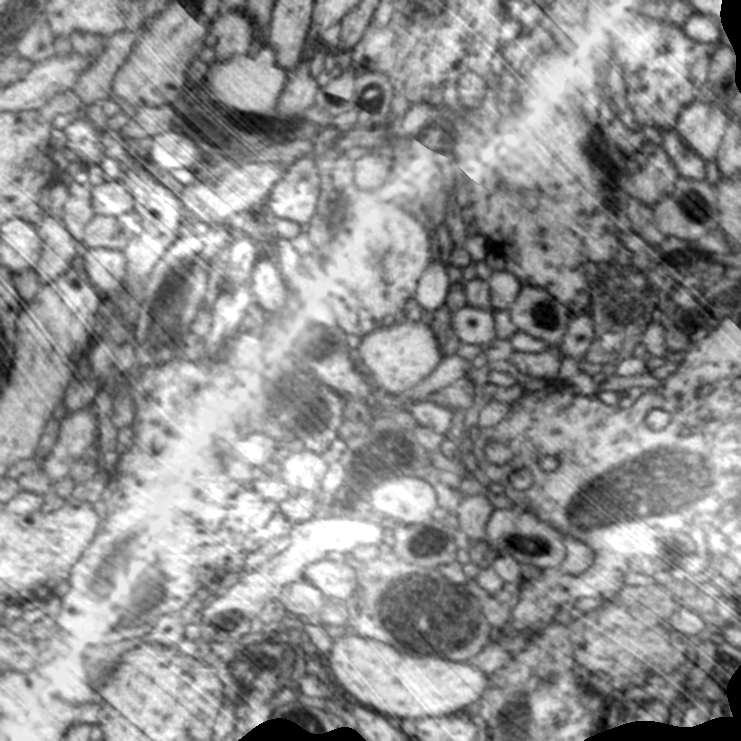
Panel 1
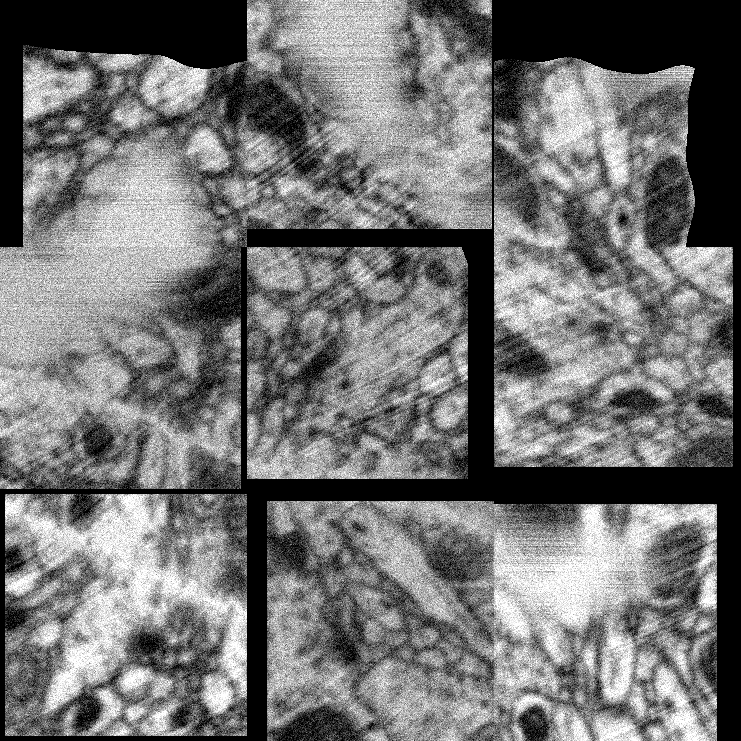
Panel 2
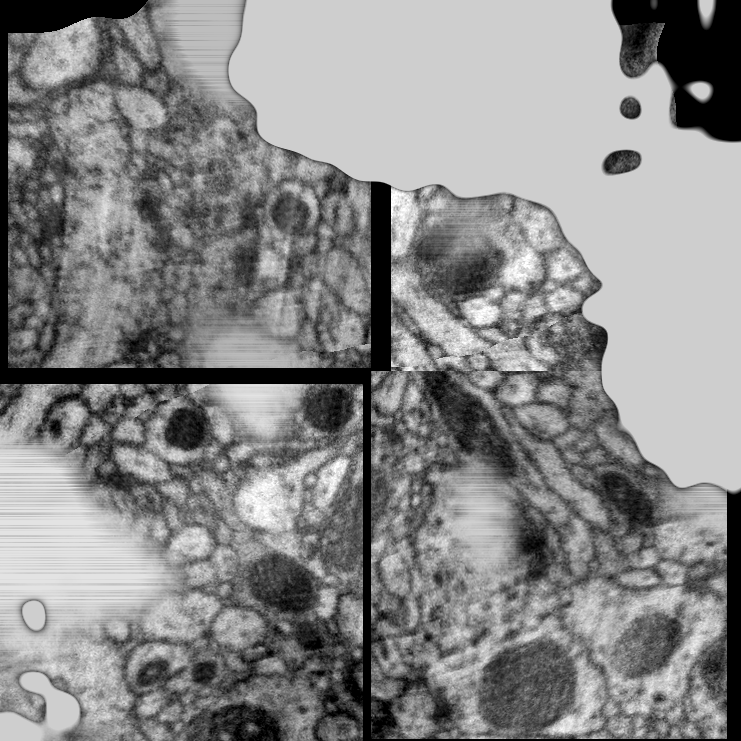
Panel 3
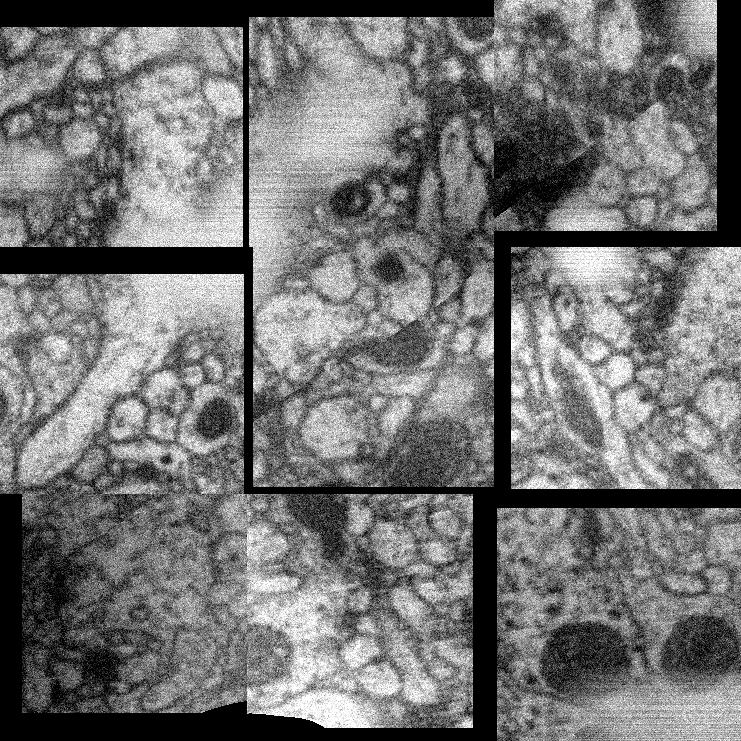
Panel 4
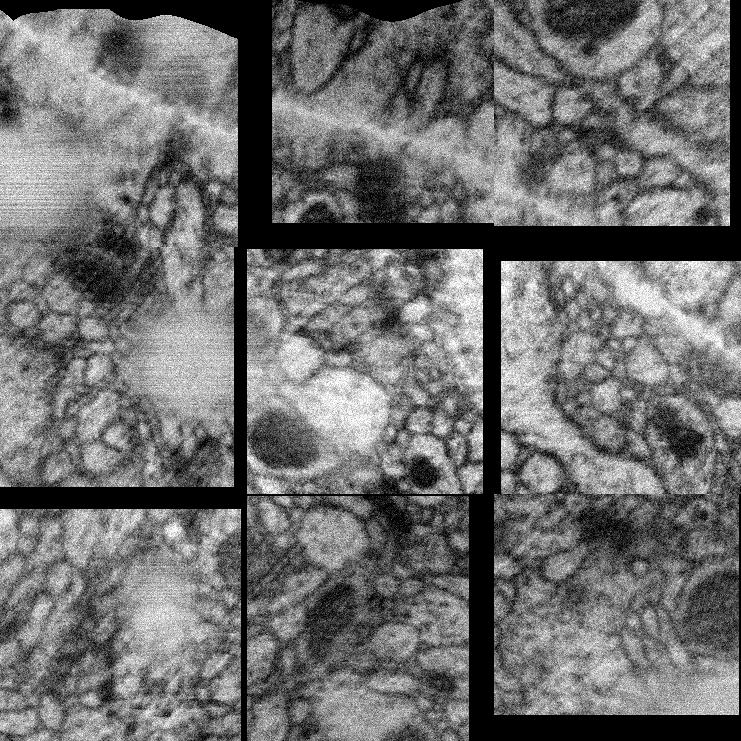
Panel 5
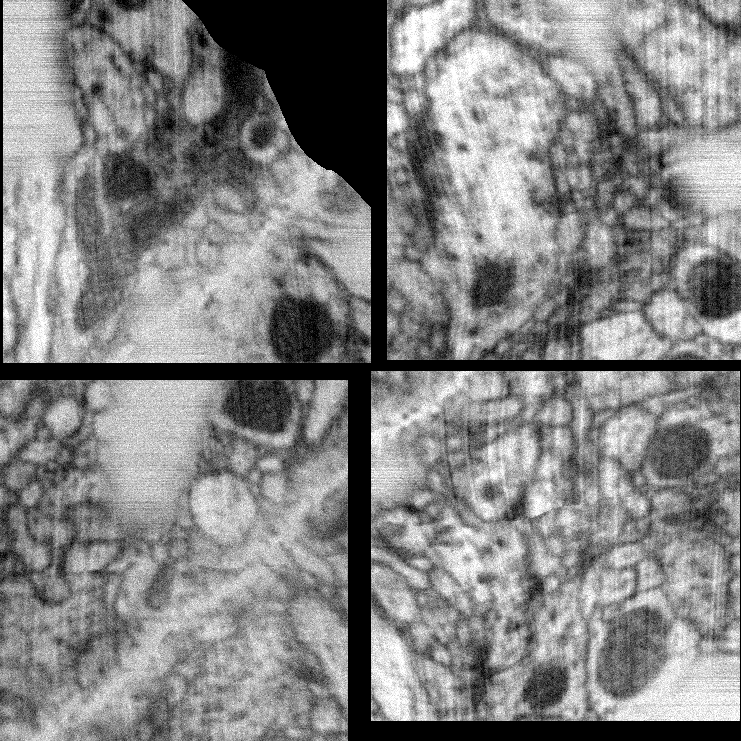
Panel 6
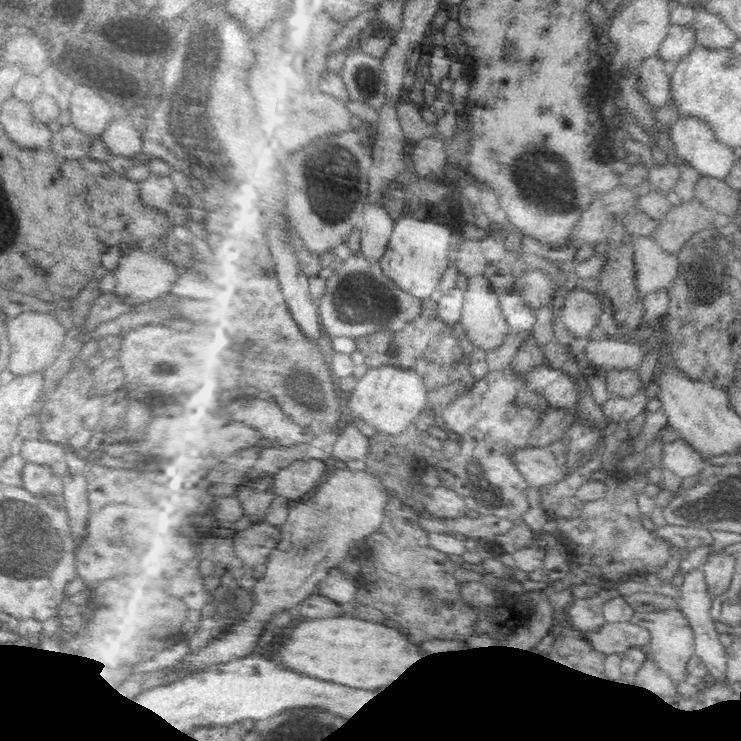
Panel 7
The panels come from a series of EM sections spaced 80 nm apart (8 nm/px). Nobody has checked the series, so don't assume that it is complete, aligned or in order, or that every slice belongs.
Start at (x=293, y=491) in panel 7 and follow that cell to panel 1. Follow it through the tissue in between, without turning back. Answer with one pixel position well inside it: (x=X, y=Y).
(x=303, y=470)

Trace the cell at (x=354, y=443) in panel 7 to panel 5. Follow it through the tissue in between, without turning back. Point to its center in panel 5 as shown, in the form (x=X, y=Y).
(x=289, y=625)

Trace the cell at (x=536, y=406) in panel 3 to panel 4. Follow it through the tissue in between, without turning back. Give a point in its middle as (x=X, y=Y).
(x=633, y=408)

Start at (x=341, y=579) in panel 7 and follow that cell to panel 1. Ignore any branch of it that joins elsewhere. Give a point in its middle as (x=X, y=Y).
(x=333, y=579)

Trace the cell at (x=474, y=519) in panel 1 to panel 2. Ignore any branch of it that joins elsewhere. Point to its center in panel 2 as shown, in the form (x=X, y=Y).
(x=670, y=370)

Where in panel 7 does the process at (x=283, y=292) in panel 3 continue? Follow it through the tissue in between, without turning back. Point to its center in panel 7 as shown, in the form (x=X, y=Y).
(x=375, y=227)

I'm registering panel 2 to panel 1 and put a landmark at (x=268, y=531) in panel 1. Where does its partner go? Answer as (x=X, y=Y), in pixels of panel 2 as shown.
(x=373, y=188)

